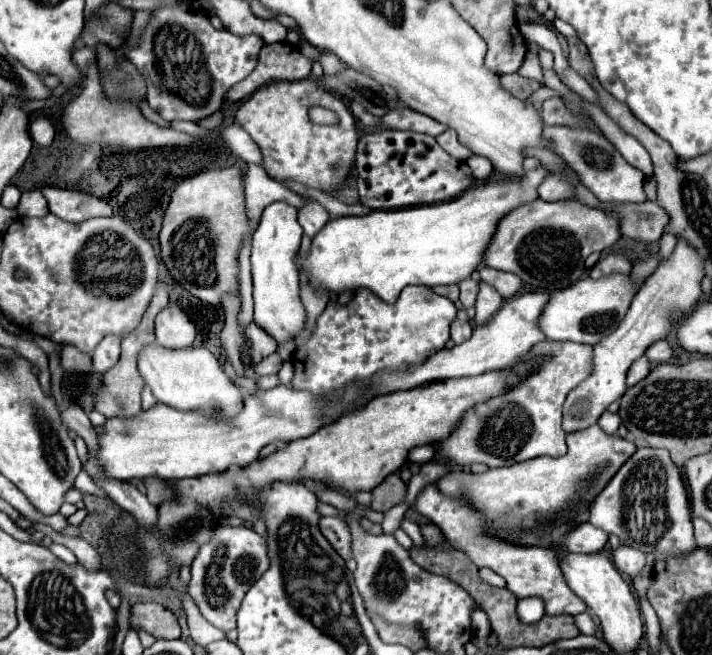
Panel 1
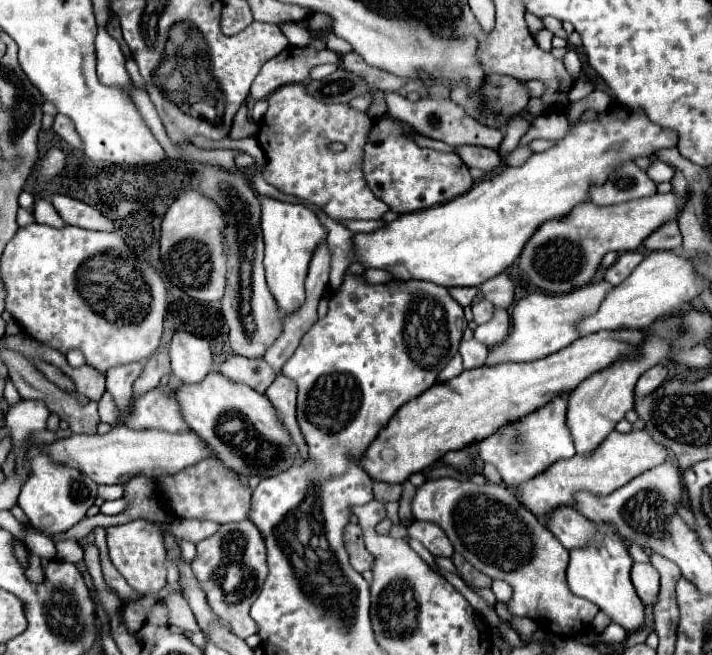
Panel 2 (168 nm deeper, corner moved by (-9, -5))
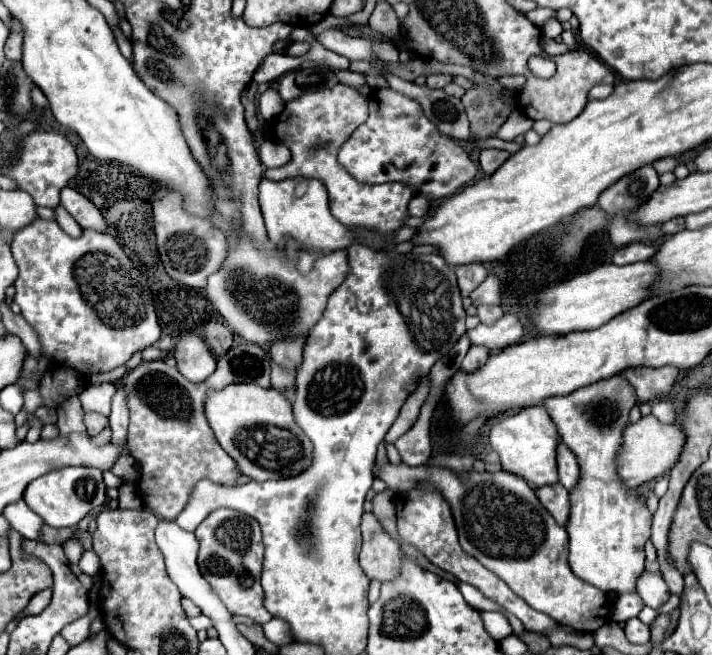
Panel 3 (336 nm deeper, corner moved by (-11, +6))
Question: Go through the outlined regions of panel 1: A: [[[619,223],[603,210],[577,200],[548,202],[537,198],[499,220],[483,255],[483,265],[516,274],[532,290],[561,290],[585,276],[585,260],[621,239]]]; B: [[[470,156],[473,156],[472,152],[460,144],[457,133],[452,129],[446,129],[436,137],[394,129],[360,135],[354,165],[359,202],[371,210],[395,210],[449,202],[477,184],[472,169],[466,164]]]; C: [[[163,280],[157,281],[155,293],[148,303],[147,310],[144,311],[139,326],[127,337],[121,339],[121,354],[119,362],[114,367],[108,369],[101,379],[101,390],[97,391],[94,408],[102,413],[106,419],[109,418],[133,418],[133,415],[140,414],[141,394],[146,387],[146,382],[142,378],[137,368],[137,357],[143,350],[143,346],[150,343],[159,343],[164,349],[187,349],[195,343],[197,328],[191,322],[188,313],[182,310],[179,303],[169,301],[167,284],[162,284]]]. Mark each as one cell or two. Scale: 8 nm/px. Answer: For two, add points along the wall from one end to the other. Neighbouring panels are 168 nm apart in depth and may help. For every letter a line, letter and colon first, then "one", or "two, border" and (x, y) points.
A: one
B: two, border (435, 137), (435, 141), (445, 151), (457, 159), (465, 161)
C: two, border (169, 301), (154, 317), (155, 342)

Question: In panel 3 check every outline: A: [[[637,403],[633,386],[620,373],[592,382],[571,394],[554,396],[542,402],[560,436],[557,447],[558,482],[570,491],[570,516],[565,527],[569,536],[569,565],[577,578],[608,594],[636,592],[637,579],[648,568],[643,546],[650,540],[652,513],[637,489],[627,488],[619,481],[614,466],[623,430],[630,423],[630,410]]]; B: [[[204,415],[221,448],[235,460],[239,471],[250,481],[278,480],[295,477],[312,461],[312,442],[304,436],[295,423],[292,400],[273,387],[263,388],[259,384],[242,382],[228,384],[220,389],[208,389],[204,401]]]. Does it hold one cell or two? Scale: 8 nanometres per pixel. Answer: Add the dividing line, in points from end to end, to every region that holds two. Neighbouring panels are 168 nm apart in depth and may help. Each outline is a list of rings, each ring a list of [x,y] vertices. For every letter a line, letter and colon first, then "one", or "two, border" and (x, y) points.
A: two, border (560, 441), (569, 448), (576, 458), (579, 467), (577, 485), (570, 491)
B: one

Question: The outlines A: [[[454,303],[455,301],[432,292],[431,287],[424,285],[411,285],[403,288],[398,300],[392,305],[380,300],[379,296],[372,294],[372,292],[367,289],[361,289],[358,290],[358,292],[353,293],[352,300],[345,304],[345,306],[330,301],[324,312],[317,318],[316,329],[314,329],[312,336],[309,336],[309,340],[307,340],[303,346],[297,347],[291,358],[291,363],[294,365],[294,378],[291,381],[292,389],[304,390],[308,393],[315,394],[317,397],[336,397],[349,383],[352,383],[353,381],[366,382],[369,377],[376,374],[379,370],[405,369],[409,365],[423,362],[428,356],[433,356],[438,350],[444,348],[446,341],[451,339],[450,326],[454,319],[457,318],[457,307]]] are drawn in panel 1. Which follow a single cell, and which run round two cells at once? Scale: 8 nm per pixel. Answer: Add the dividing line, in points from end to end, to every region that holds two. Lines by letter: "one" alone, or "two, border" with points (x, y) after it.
A: one

